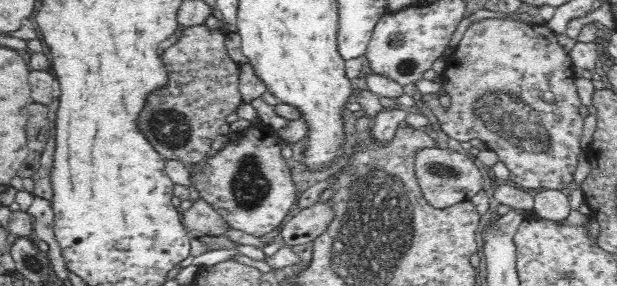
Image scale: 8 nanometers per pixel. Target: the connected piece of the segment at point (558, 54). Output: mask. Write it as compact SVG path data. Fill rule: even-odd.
M486 18L484 20L478 20L472 22L464 32L462 40L458 42L448 64L445 66L445 71L442 73L442 88L438 92L431 92L422 94L422 102L430 109L432 114L437 117L442 131L448 135L449 138L462 142L470 142L471 140L478 139L488 146L489 150L492 150L497 156L498 160L504 163L509 170L510 181L516 186L520 186L526 189L552 189L561 190L567 189L568 184L572 182L572 176L574 176L574 168L578 164L578 156L584 151L580 147L580 135L582 134L582 116L578 113L580 110L580 97L576 90L574 80L576 78L573 71L573 62L569 55L562 50L562 46L558 44L557 34L552 32L546 26L535 24L523 24L522 22L516 22L516 20L498 20L496 18ZM442 95L447 95L450 98L450 108L444 110L440 105L439 98Z

